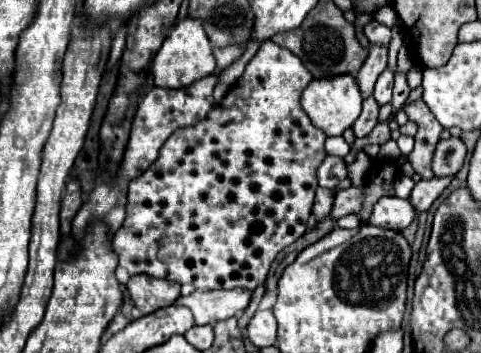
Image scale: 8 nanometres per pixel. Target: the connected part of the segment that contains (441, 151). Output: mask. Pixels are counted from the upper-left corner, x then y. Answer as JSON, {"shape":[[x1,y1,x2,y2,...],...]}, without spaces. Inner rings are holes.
{"shape":[[459,137,451,139,441,139,437,143,435,155,433,155,433,173,435,177,449,177,455,175,461,169,461,163,465,161,465,145,461,143]]}

